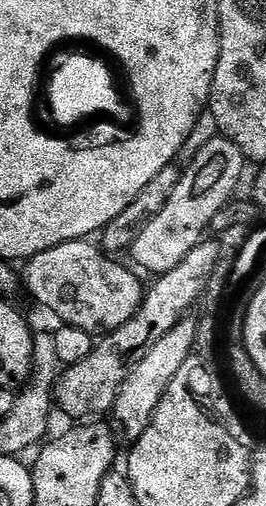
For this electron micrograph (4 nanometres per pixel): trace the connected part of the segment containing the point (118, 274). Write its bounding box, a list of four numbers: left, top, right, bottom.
[25,240,145,336]

